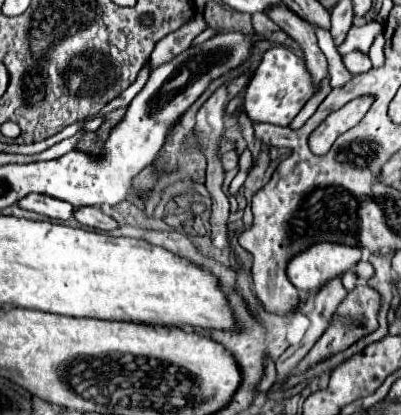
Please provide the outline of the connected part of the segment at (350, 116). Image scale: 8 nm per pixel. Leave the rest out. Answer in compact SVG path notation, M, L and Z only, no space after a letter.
M356 98L352 102L348 102L346 106L342 106L340 110L332 112L319 127L317 127L312 136L310 136L310 150L314 154L326 154L332 146L332 142L344 134L350 128L354 128L364 114L368 112L372 100L370 98Z

